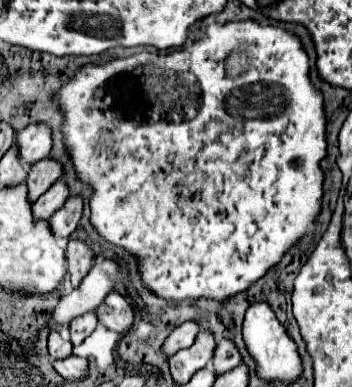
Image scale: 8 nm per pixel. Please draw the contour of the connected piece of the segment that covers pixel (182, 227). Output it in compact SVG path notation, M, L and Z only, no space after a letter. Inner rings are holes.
M234 20L226 24L212 22L200 28L198 38L188 48L180 48L168 54L138 52L126 58L110 60L106 64L84 64L68 82L60 86L58 92L52 94L52 100L58 104L58 110L64 118L60 132L64 136L64 146L72 160L76 178L92 188L90 224L106 242L124 248L136 258L142 284L148 292L162 300L180 302L206 298L224 304L236 294L246 292L254 282L268 274L268 270L274 268L304 234L308 234L310 224L320 214L324 184L324 172L320 168L320 162L326 156L324 98L316 84L310 80L308 54L304 50L304 44L296 34L284 28L262 26L254 20ZM232 52L248 54L248 66L232 66L230 70L226 60Z

